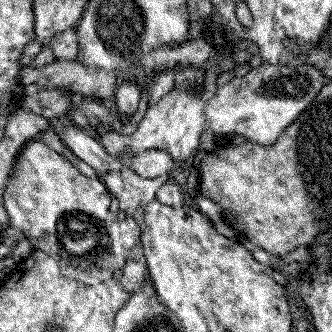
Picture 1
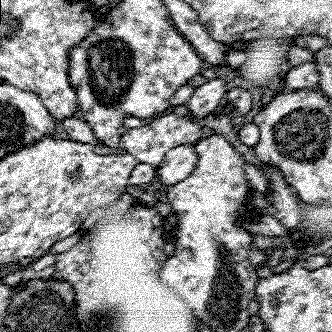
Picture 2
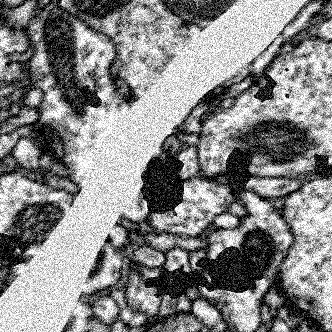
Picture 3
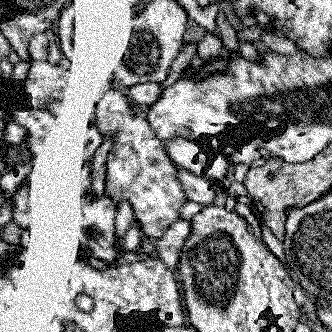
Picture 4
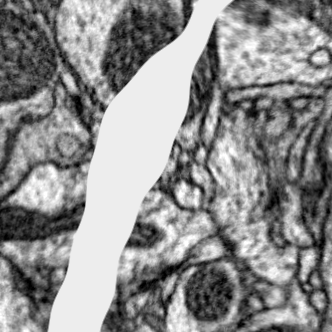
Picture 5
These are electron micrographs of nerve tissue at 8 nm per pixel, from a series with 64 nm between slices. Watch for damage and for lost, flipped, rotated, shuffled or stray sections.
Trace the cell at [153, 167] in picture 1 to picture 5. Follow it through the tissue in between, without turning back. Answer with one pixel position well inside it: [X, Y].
[187, 194]

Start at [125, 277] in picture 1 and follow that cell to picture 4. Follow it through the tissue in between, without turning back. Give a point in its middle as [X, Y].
[173, 243]

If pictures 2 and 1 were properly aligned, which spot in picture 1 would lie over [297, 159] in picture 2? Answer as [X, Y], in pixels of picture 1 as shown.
[143, 29]

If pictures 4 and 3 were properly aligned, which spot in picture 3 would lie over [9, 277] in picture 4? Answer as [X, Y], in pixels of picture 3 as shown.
[313, 299]

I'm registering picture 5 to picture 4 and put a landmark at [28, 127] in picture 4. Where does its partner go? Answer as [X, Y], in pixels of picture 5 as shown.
[300, 228]

